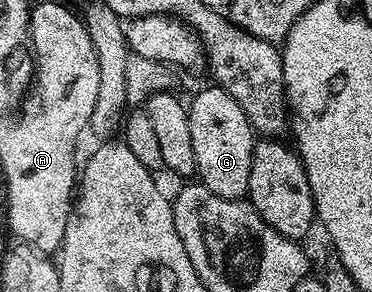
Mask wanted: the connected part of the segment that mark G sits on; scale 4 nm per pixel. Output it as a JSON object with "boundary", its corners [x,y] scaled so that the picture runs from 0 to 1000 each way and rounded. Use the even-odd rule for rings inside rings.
{"boundary":[[[586,295],[565,298],[540,305],[508,342],[503,373],[530,616],[594,678],[648,685],[664,668],[669,568],[680,568],[691,455],[677,438],[659,377],[637,363],[637,349],[608,308]]]}

